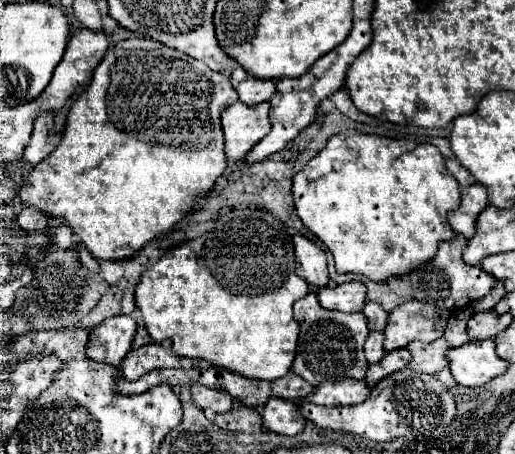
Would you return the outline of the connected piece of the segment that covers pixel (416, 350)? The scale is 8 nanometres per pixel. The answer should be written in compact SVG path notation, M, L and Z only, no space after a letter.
M439 338L435 342L423 344L423 342L411 342L407 350L413 354L413 360L409 362L409 368L415 372L427 372L437 374L447 366L447 352L449 344L445 338Z

